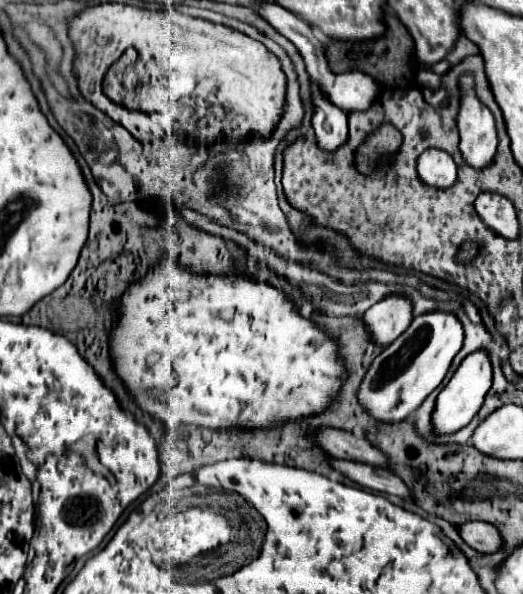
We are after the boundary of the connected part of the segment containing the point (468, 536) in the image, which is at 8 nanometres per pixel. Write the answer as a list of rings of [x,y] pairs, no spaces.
[[[466,522],[460,526],[460,536],[470,548],[482,554],[492,554],[502,548],[502,536],[498,528],[486,522]]]

